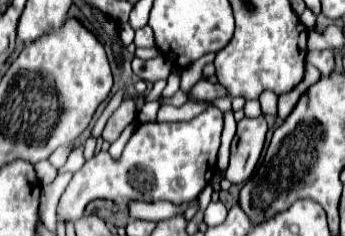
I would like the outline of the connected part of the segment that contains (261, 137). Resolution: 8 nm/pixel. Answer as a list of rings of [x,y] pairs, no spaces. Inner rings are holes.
[[[243,117],[237,123],[237,133],[231,143],[231,161],[227,167],[227,179],[231,183],[245,183],[253,173],[267,135],[267,121],[265,117],[249,119]]]

